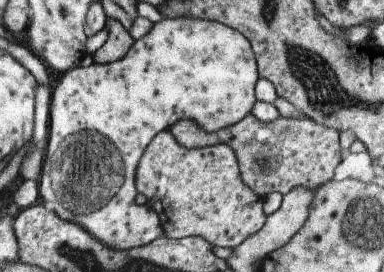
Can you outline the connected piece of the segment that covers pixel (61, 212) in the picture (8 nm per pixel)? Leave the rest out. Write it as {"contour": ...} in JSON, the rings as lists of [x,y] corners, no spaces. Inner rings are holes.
{"contour":[[[183,16],[156,22],[143,38],[134,40],[123,58],[70,68],[51,89],[48,143],[38,182],[41,200],[61,220],[78,224],[115,251],[139,248],[163,237],[158,210],[135,203],[135,175],[143,151],[154,136],[180,120],[195,121],[208,133],[237,124],[252,112],[259,79],[252,46],[243,33],[214,20]]]}

